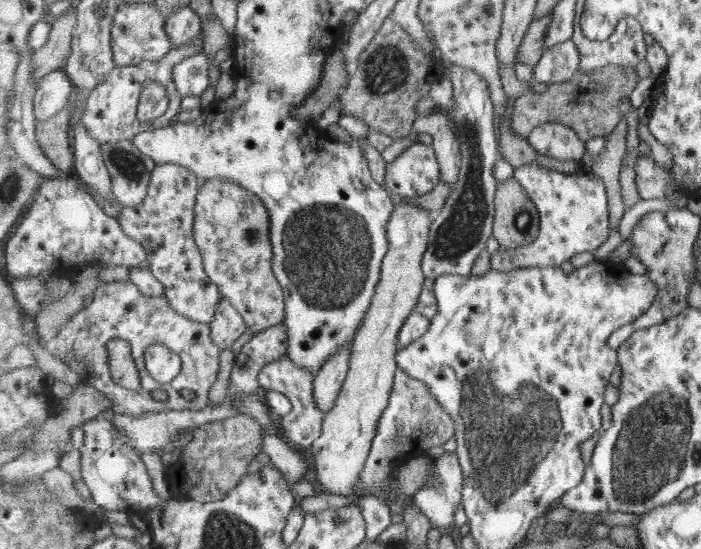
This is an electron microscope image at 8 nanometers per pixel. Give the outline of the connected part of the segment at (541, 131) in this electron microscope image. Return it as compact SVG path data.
M559 121L534 128L528 140L539 154L551 158L580 161L585 154L585 141L578 132Z

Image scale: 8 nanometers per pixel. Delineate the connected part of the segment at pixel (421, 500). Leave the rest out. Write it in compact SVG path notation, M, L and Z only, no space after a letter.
M443 455L443 460L435 462L435 480L431 482L431 486L427 486L424 492L419 492L413 496L416 505L422 508L423 512L432 520L436 528L443 531L453 531L453 520L455 520L455 512L457 506L463 503L462 495L464 490L465 478L463 468L460 465L456 455Z

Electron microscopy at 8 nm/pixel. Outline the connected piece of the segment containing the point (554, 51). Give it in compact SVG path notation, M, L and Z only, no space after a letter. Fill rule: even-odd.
M574 40L558 44L544 51L534 68L534 82L566 83L580 73L581 57Z

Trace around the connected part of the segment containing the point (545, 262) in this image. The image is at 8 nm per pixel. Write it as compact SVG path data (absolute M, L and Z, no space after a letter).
M537 162L520 166L514 170L513 176L536 204L540 235L531 244L519 248L497 249L491 254L491 270L508 273L518 268L559 267L575 254L594 253L609 240L611 212L605 182L599 176L588 175L585 171L569 175L569 172L554 171Z

